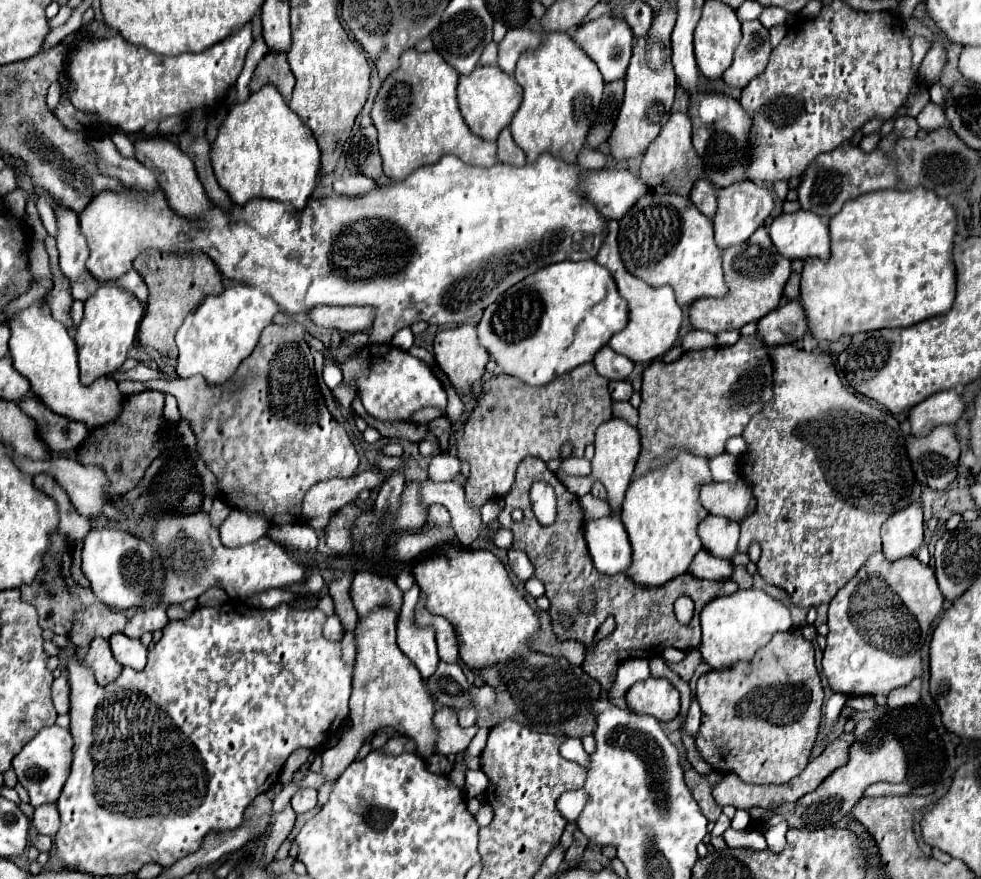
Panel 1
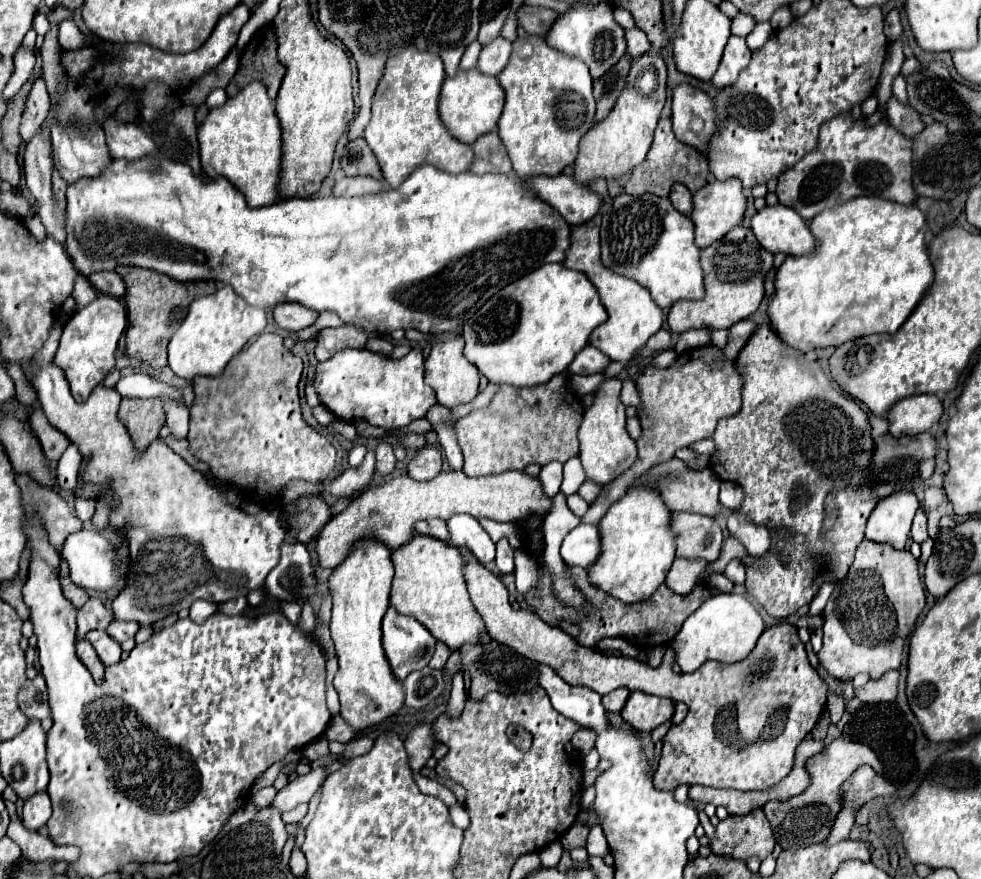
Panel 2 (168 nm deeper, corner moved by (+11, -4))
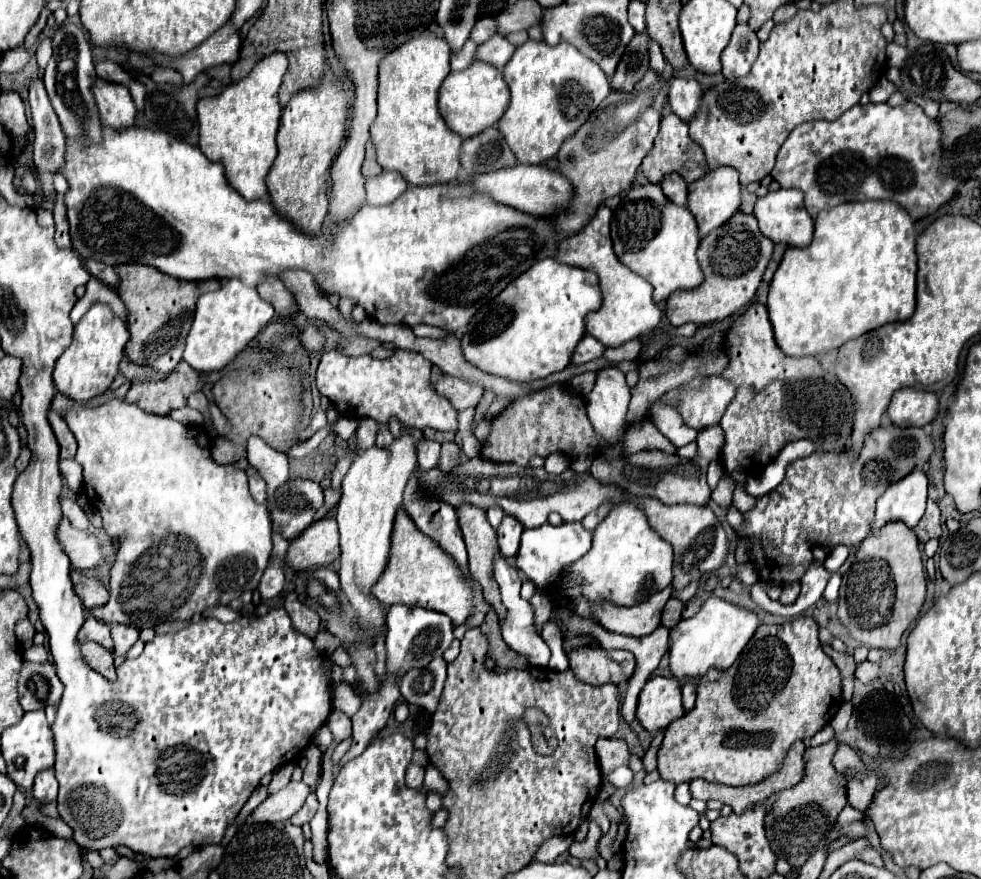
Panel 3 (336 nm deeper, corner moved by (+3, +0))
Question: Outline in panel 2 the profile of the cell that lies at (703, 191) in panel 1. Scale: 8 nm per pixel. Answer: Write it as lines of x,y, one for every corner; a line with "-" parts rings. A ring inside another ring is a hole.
674,184
668,198
672,200
672,204
678,212
682,212
686,216
692,212
692,194
684,184

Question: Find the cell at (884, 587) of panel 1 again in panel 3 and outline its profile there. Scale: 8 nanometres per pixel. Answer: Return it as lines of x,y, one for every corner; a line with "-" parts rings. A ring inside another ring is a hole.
886,524
882,532
862,542
856,562
846,574
844,590
840,590
838,618
858,646
894,652
900,646
904,630
918,616
924,600
926,576
918,538
904,524

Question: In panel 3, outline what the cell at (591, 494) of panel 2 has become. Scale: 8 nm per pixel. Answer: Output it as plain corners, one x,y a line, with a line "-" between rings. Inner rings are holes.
720,426
706,428
698,434
698,456
694,460
680,458
678,454
666,454
660,450
644,450
636,452
618,460
606,460
602,456
596,456
590,474
604,486
614,484
626,492
632,492
634,496
648,496
658,498
662,504
694,504
694,506
706,506
710,502
710,486
706,482
706,470
710,460
720,456
724,434

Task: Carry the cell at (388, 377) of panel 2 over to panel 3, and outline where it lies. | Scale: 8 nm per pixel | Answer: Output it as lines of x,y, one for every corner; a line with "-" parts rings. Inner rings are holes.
330,350
322,356
316,370
316,386
322,396
326,396
332,406
344,418
374,418
376,422
388,424
392,416
400,420
404,428
436,428
456,432
456,410
450,402
436,394
430,386
430,368
432,362
418,352
398,350
386,360
366,356
344,356
338,350

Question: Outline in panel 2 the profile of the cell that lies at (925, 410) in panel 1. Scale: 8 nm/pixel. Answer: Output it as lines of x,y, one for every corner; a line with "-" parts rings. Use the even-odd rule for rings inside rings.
918,394
898,400
898,404
888,410
890,434
900,438
928,432
940,420
940,416
942,402
934,394

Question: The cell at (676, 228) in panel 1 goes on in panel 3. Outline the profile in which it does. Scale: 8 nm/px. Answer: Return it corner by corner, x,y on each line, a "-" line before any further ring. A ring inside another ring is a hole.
646,184
624,194
612,214
612,244
618,260
654,286
654,302
664,306
676,290
694,290
704,282
696,250
700,246
698,226
688,208
672,204
660,186

